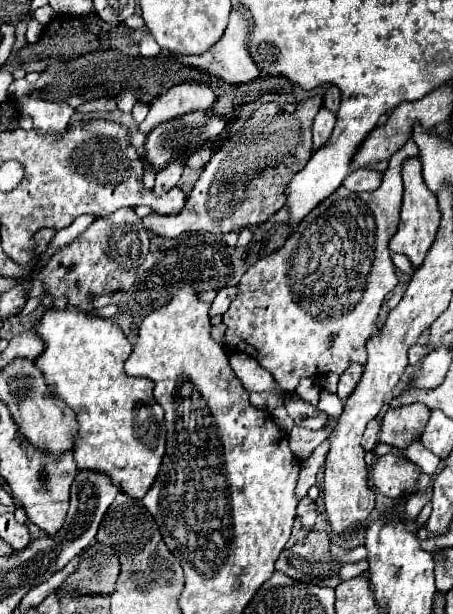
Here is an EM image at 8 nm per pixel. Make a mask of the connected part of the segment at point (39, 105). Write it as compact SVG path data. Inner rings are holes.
M22 97L16 101L18 111L22 115L30 115L34 119L34 129L44 133L60 133L66 129L74 107L68 99L62 101L38 101L30 97Z

